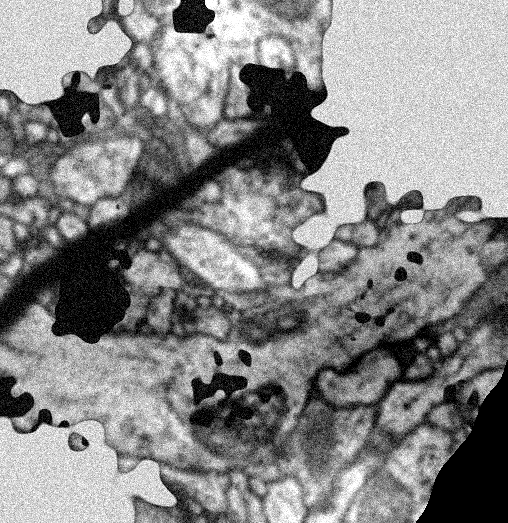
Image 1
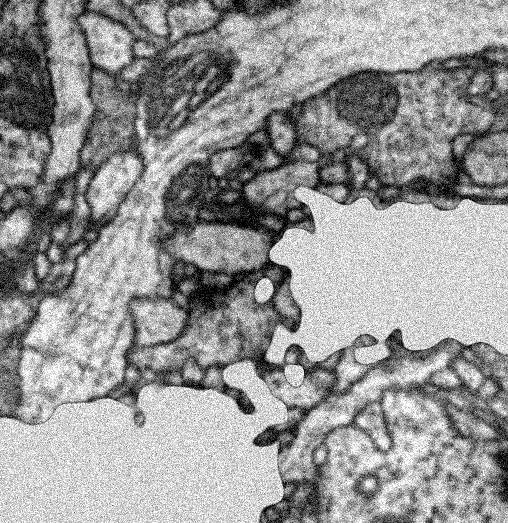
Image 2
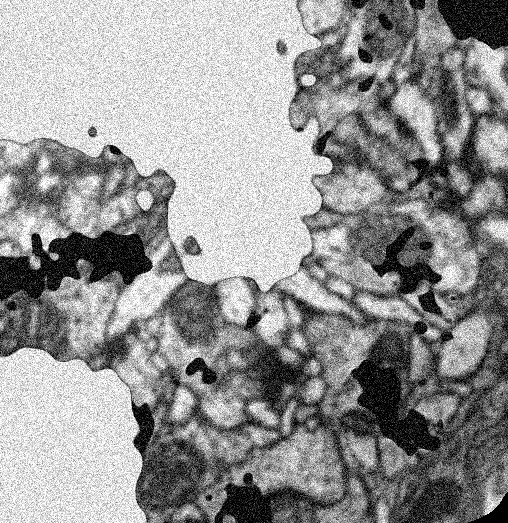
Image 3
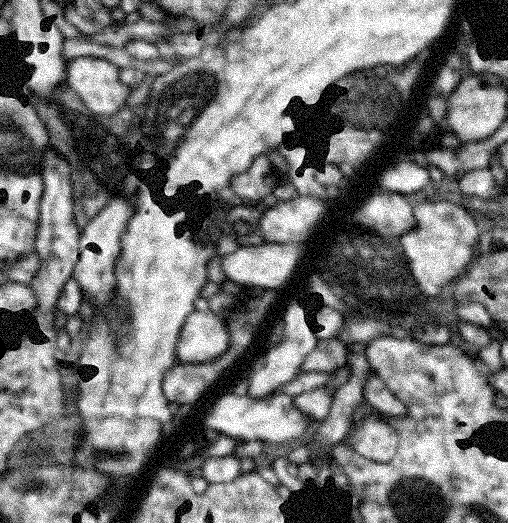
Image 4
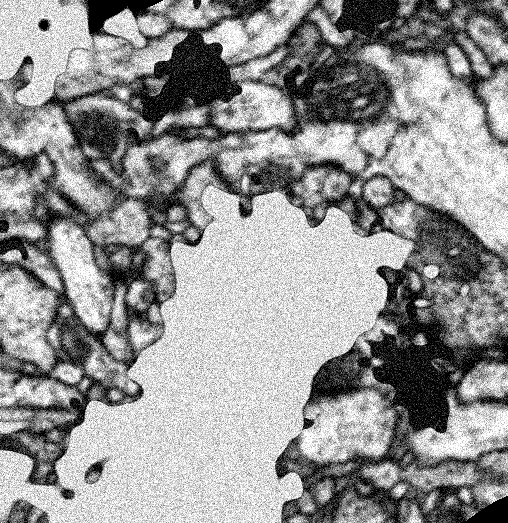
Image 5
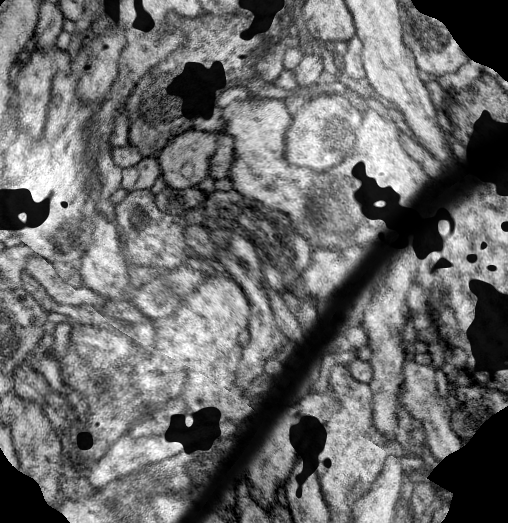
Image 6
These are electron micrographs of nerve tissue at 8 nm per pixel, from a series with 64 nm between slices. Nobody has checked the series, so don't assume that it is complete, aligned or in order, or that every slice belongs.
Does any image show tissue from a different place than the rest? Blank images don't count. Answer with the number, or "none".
3

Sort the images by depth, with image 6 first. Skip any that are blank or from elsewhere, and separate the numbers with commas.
6, 5, 2, 1, 4

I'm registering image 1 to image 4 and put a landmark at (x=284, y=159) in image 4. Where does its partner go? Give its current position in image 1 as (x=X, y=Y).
(x=168, y=316)

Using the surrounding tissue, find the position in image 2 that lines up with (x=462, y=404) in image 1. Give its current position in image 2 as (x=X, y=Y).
(x=14, y=228)

